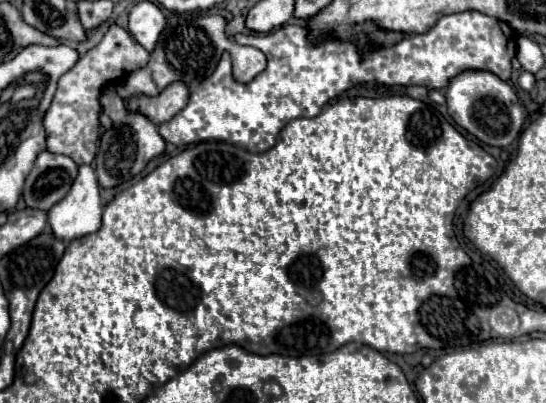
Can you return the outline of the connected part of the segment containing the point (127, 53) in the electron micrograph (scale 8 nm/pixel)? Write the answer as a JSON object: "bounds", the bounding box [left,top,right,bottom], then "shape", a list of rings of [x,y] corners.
{"bounds":[44,23,150,165],"shape":[[[112,23],[102,37],[102,41],[90,49],[68,73],[64,73],[58,81],[58,91],[52,99],[50,109],[44,115],[44,129],[48,151],[68,155],[76,165],[86,165],[94,161],[96,143],[100,139],[100,95],[108,83],[116,83],[132,71],[138,71],[148,63],[150,53],[128,35],[126,29]]]}

